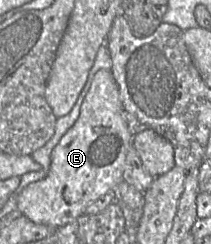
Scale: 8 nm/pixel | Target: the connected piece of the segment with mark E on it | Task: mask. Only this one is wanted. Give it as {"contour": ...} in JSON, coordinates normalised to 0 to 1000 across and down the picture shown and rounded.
{"contour":[[[474,283],[441,316],[431,352],[389,418],[355,508],[294,557],[242,627],[242,664],[223,717],[123,762],[81,795],[81,852],[109,885],[161,914],[284,934],[403,877],[408,852],[507,791],[540,787],[583,746],[583,701],[607,627],[630,607],[635,549],[616,537],[564,365],[526,283]]]}

